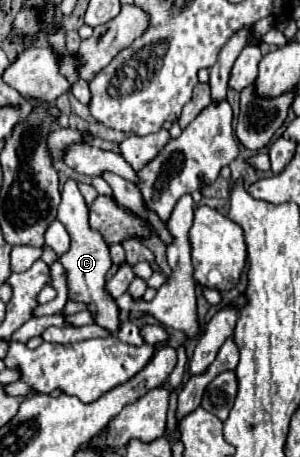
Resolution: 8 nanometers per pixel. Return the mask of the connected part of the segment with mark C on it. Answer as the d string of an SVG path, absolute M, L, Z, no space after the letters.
M68 180L64 184L62 202L58 206L58 220L66 226L66 230L70 234L70 250L60 256L60 262L66 270L68 298L74 302L86 304L88 312L92 314L94 324L98 324L100 328L104 328L110 334L116 334L118 326L120 326L120 310L116 306L114 298L106 292L106 274L112 266L112 258L110 258L108 244L104 242L102 234L92 230L88 224L88 208L86 208L86 202L74 180Z

